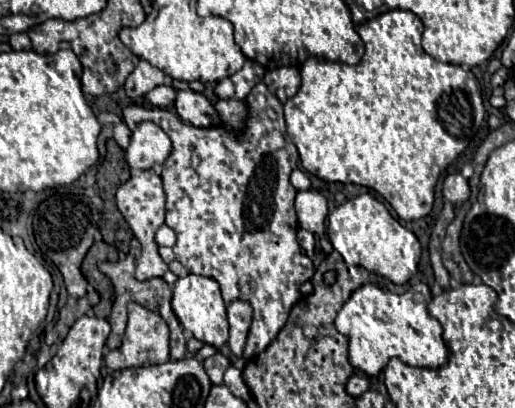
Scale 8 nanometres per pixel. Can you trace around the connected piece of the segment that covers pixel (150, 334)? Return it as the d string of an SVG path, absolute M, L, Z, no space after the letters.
M132 302L128 306L128 326L126 326L124 342L120 348L108 350L104 354L106 366L112 370L124 370L124 368L136 368L136 366L164 364L168 360L170 360L170 352L168 352L168 326L166 326L166 322L158 314Z

